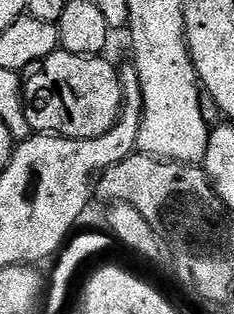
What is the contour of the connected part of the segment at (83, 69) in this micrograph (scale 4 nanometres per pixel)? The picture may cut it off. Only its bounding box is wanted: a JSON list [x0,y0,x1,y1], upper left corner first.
[22,50,124,140]

